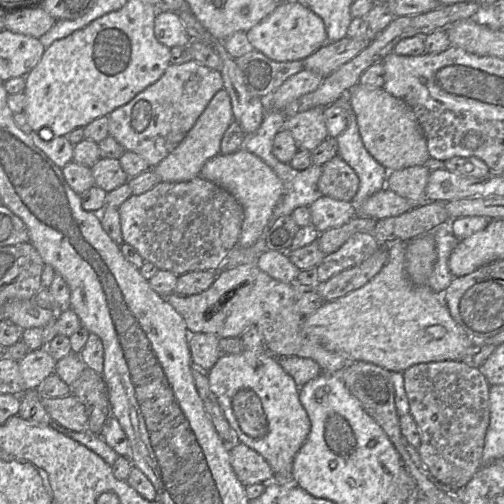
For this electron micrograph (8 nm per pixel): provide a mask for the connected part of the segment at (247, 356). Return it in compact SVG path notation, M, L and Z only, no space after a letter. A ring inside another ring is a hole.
M255 326L240 335L243 351L239 354L223 353L215 365L207 372L209 386L215 394L224 417L237 435L237 440L259 453L271 466L275 478L273 482L295 485L292 479L293 461L308 438L311 422L299 400L299 387L294 379L279 364L278 358L266 348L262 333Z

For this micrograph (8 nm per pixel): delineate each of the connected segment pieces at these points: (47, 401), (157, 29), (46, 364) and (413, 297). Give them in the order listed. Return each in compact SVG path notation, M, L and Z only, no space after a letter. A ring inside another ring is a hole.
M71 393L61 398L42 397L42 404L51 421L72 431L89 431L85 405Z
M158 12L154 20L154 35L159 43L168 48L186 47L190 39L176 12Z
M46 347L31 350L19 360L25 391L36 389L46 377L55 373L56 363Z
M405 241L387 245L388 260L381 271L361 288L349 294L326 302L303 320L303 330L307 337L320 343L329 351L340 354L351 361L376 364L390 372L404 372L409 367L429 362L445 360L464 361L479 350L474 339L456 323L450 314L442 294L435 293L425 285L415 285L405 269Z

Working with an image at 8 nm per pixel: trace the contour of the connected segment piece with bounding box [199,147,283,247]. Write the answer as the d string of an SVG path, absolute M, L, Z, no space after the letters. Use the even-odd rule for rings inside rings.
M243 147L233 153L219 153L210 158L201 168L199 176L225 188L239 201L244 210L244 219L238 246L252 246L269 225L273 211L282 198L280 178L262 159Z

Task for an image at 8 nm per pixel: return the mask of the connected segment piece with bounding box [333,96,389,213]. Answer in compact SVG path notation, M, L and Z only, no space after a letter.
M344 96L333 104L343 105L348 110L347 127L335 139L338 143L338 155L355 171L359 178L357 194L351 201L357 213L364 200L386 187L389 171L377 162L365 148L356 116L348 98Z

